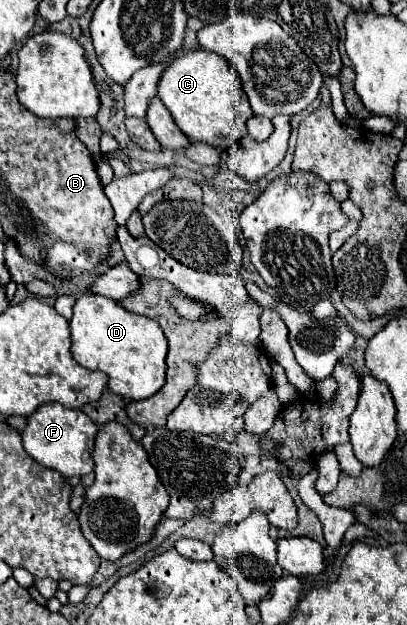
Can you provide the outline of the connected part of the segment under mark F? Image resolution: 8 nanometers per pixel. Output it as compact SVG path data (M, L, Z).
M45 403L27 419L21 437L25 451L39 461L39 465L53 469L63 477L81 477L93 471L91 451L97 431L97 425L83 411L71 411L59 403Z

